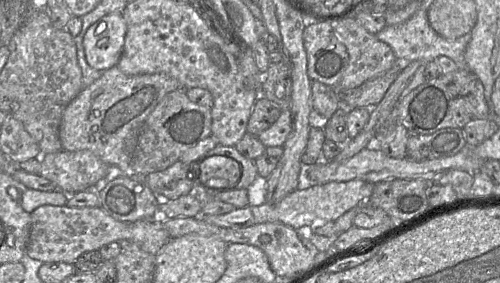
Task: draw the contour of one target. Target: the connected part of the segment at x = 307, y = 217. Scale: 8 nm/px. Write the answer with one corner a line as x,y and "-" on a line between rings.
359,179
344,182
331,181
325,184
313,185
304,189
297,188
275,204
265,202
259,206
247,205
243,208
235,207
232,211
222,215
201,215
195,217
201,217
204,221
221,227
240,228
264,222
280,222
296,230
299,230
302,227
310,227
315,222
315,220
336,221
341,215
351,208
368,200
373,192
374,186
375,184
371,182

